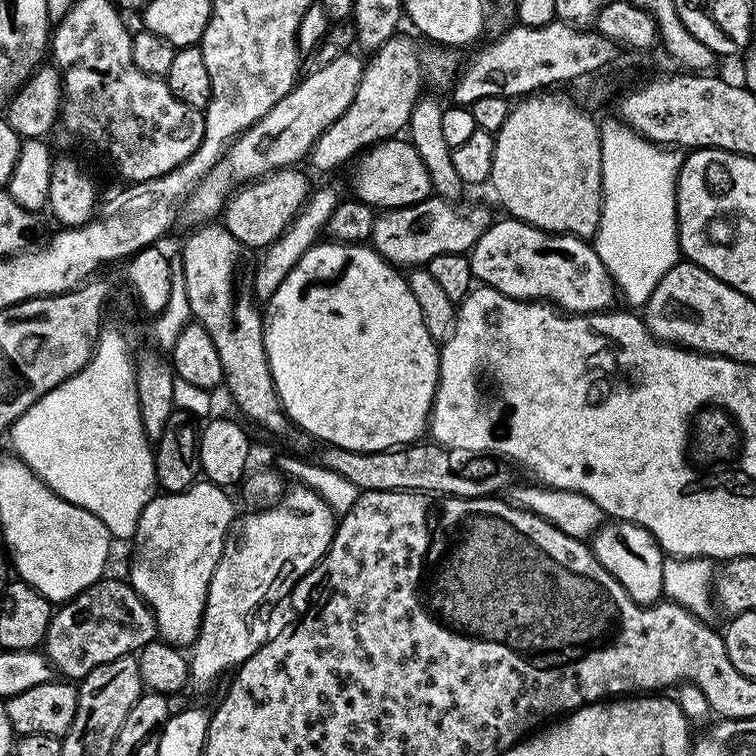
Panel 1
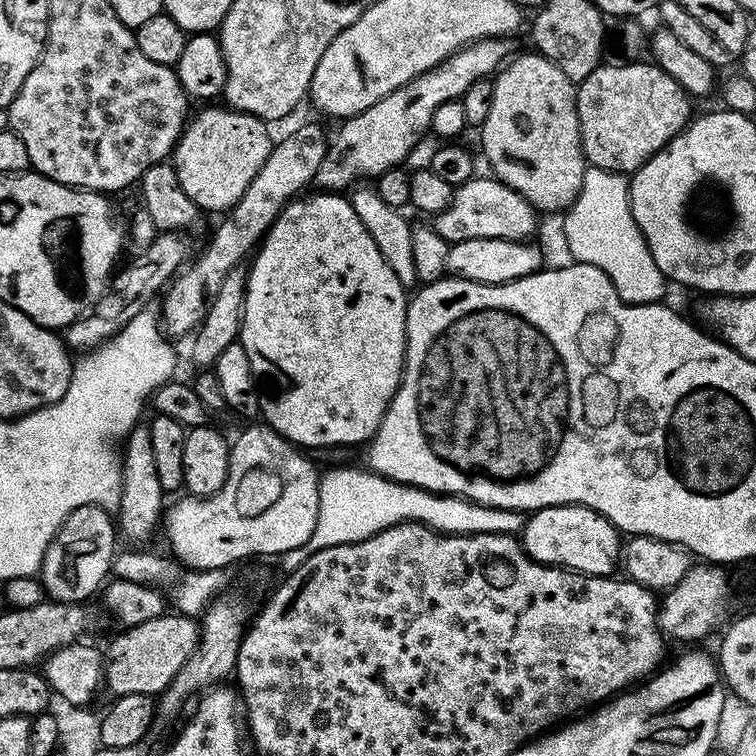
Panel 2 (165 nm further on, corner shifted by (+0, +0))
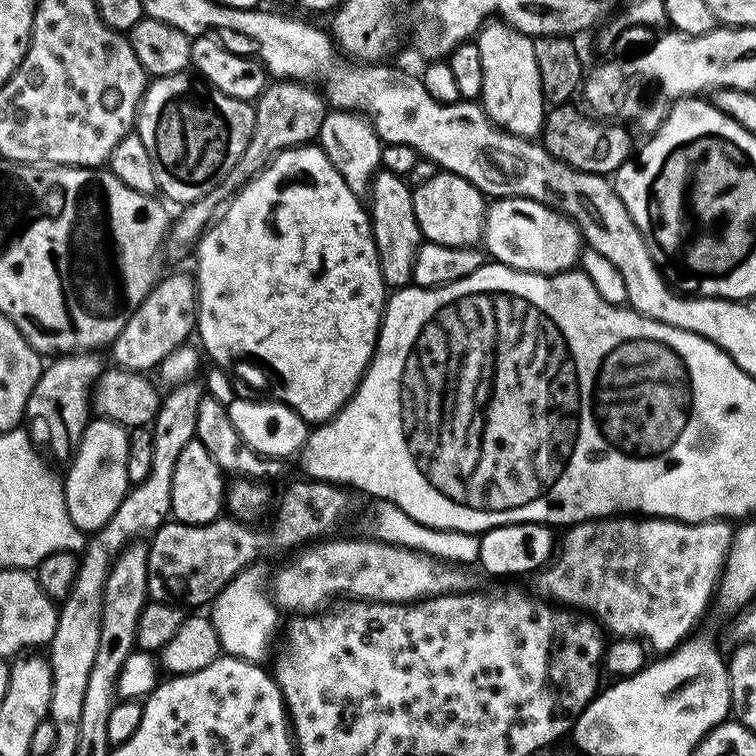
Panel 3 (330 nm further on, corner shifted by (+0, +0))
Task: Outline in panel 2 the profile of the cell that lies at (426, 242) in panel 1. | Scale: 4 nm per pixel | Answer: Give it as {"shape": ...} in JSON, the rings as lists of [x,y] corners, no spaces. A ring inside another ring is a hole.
{"shape":[[[477,175],[455,189],[452,205],[435,213],[434,229],[449,245],[470,238],[502,238],[527,241],[536,228],[538,213],[531,202],[522,198],[513,188],[487,175]]]}

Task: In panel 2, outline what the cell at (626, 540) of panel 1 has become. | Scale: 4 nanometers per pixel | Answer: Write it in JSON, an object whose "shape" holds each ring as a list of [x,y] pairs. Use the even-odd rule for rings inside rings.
{"shape":[[[556,504],[525,519],[522,547],[530,559],[540,564],[585,572],[588,576],[612,576],[622,560],[622,533],[606,517],[584,504]]]}

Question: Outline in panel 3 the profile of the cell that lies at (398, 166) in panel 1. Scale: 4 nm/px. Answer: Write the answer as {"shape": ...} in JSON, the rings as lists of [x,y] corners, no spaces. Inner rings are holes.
{"shape":[[[437,170],[429,181],[412,188],[414,215],[423,239],[429,244],[471,248],[481,243],[484,234],[486,197],[466,178]]]}

